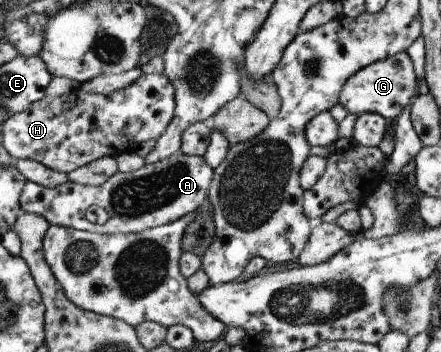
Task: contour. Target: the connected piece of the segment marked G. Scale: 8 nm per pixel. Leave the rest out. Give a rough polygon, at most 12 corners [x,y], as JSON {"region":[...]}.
{"region":[[402,51],[358,70],[342,89],[348,114],[390,121],[416,94]]}

